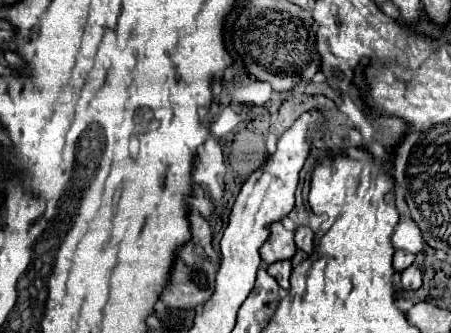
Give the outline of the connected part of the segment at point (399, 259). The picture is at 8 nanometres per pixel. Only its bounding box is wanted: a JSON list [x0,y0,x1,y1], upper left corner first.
[393,250,415,272]

